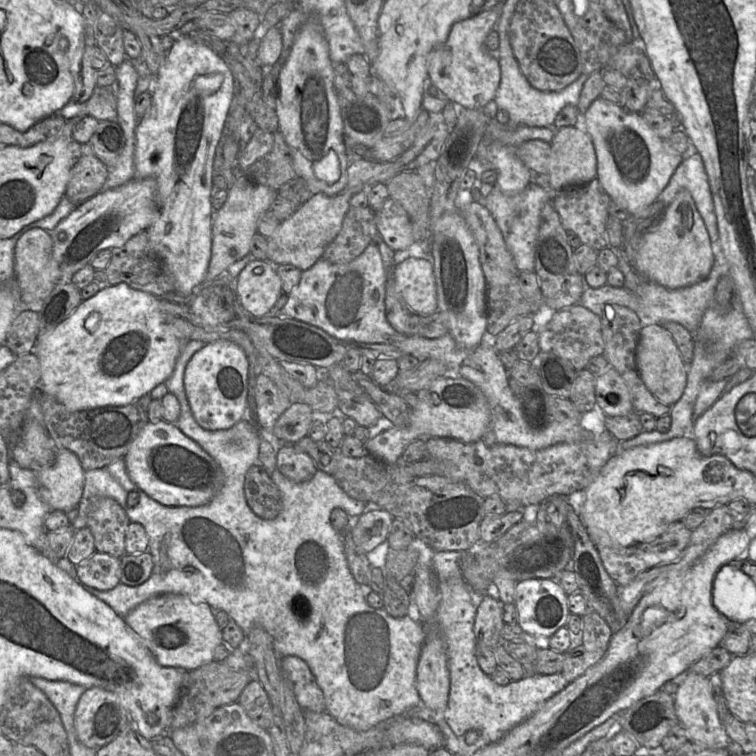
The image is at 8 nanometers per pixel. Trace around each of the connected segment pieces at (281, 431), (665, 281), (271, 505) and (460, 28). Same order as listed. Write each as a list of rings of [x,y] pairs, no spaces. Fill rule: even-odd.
[[[293,403],[276,421],[271,435],[283,444],[294,444],[308,436],[314,411],[303,403]]]
[[[680,190],[663,210],[661,222],[643,233],[632,267],[643,279],[669,289],[690,286],[708,276],[714,263],[711,244],[691,194]]]
[[[260,463],[246,472],[244,494],[251,510],[263,519],[274,519],[281,511],[280,490]]]
[[[496,5],[486,11],[480,12],[468,19],[456,22],[448,35],[447,40],[435,48],[427,59],[427,73],[436,88],[443,92],[446,100],[468,109],[486,109],[494,105],[495,93],[500,84],[500,65],[499,61],[489,55],[484,49],[484,41],[496,27],[496,23],[501,14],[501,6]]]

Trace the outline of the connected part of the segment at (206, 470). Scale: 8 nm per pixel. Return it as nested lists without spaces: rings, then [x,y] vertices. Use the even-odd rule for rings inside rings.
[[[164,420],[148,422],[123,459],[131,480],[148,496],[165,506],[203,506],[224,483],[217,462],[174,423]]]

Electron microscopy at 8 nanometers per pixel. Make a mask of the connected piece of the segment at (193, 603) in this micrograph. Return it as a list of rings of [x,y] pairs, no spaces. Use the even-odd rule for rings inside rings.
[[[162,594],[146,600],[125,617],[124,621],[151,651],[162,666],[192,671],[214,659],[215,648],[223,642],[211,607],[181,594]]]

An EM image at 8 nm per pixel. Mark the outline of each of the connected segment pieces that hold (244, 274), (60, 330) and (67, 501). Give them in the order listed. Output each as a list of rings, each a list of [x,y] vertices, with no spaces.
[[[252,259],[241,270],[234,281],[234,288],[244,310],[252,318],[269,315],[283,292],[275,265],[259,259]]]
[[[126,283],[111,284],[99,290],[90,298],[82,300],[76,309],[52,331],[37,338],[33,351],[37,355],[41,367],[41,378],[38,390],[48,393],[72,411],[104,406],[125,406],[147,395],[158,384],[164,383],[172,374],[175,362],[185,343],[176,336],[176,329],[171,324],[171,317],[172,315],[166,313],[163,309],[162,301],[159,298],[150,293],[132,288]]]
[[[57,449],[53,461],[44,468],[35,470],[40,495],[50,510],[70,513],[77,510],[84,488],[84,470],[77,456],[69,450]]]

